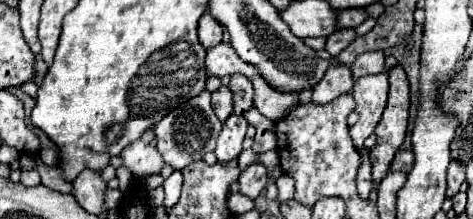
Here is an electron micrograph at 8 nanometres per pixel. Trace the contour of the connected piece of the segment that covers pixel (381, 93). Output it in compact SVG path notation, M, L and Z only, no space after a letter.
M380 72L376 76L358 78L354 82L352 96L356 100L356 112L360 114L360 120L350 128L350 136L354 146L360 150L384 112L388 96L388 74Z

